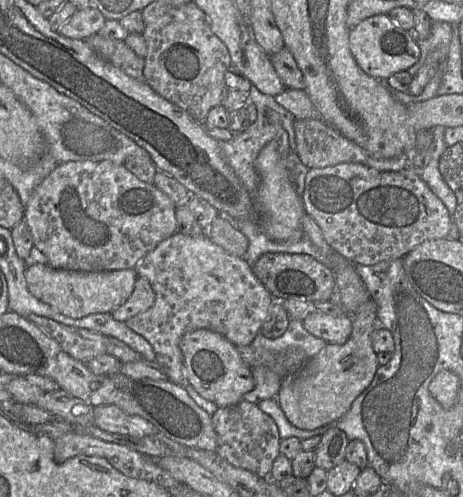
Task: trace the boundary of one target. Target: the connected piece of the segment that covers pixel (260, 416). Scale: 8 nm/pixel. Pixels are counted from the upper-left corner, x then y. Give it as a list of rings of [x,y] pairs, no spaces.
[[[244,399],[232,406],[218,407],[211,416],[217,435],[216,453],[231,465],[268,479],[273,462],[280,455],[279,431],[274,420],[257,404]]]

